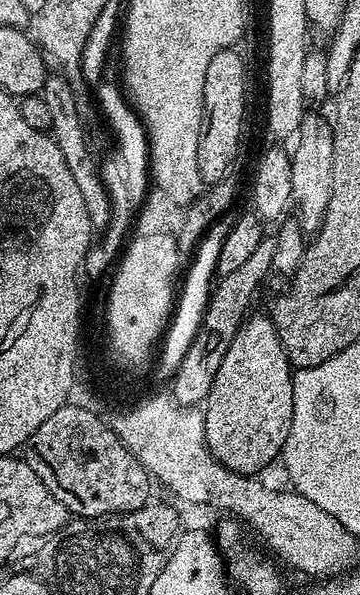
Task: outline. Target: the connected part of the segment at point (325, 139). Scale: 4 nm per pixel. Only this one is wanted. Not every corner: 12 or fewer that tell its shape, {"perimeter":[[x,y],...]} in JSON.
{"perimeter":[[308,113],[290,158],[291,200],[303,232],[332,197],[333,126]]}

